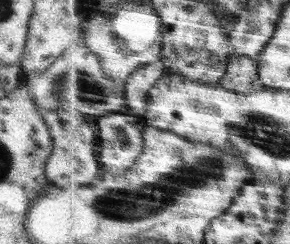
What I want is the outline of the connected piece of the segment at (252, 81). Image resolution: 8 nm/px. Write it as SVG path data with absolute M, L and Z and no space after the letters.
M234 53L227 74L221 80L221 86L237 93L255 93L267 89L261 81L259 59L253 56Z

